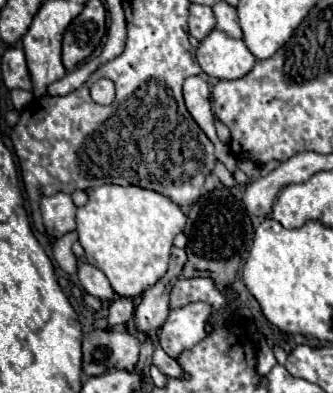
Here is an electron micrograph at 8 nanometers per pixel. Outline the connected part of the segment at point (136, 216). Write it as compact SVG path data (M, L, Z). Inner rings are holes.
M102 184L88 192L88 204L78 208L76 224L86 262L106 274L118 296L138 298L164 276L174 236L184 230L186 216L176 202L160 192Z

